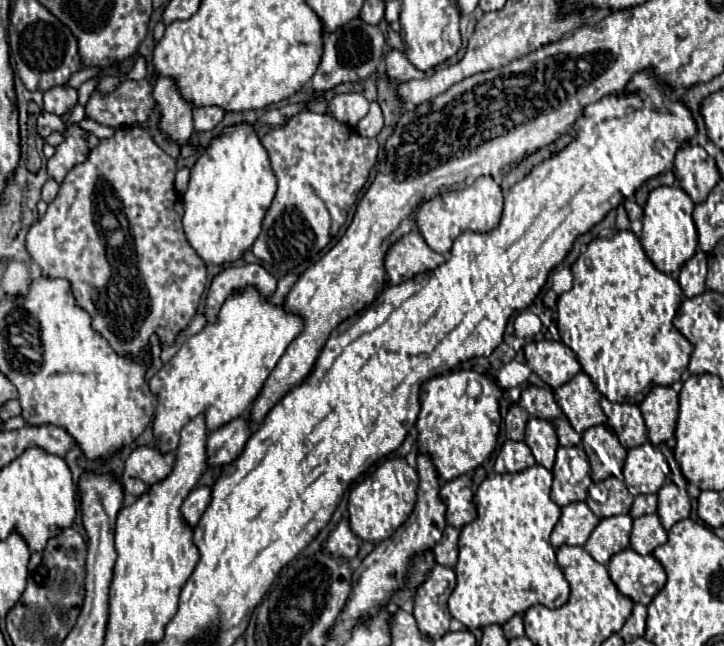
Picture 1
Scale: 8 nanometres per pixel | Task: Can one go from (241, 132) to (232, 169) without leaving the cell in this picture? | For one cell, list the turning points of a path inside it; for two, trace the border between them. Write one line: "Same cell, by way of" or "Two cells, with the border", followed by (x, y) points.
Same cell, by way of (234, 151)

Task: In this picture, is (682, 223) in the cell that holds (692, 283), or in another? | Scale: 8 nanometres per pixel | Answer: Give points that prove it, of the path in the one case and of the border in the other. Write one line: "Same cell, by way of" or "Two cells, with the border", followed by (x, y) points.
Two cells, with the border (679, 273), (682, 265), (695, 255), (698, 247)

